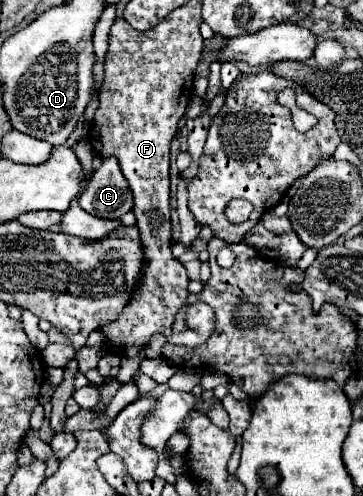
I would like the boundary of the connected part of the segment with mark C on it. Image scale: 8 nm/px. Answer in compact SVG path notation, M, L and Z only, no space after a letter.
M114 156L104 158L102 166L94 170L88 188L78 196L78 204L88 214L108 220L118 220L122 214L132 210L132 190Z

